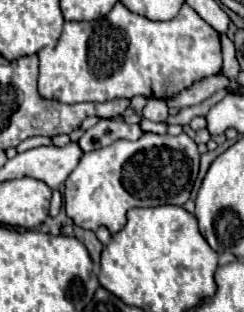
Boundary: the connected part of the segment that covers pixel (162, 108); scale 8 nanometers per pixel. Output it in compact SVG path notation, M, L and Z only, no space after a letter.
M148 98L148 104L142 110L142 116L152 120L152 122L164 122L168 116L168 106L166 100L160 98Z

